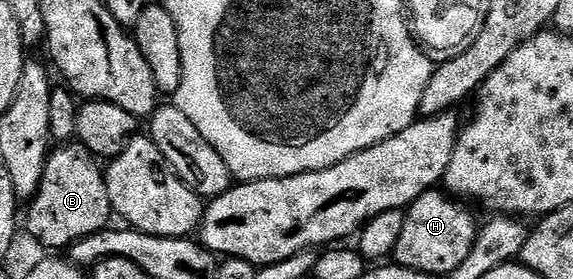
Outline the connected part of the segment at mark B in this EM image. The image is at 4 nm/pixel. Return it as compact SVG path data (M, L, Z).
M77 140L51 149L40 188L29 199L27 206L30 207L26 210L26 230L40 245L47 246L50 252L65 251L81 238L107 229L111 225L112 211L104 166L99 155Z

